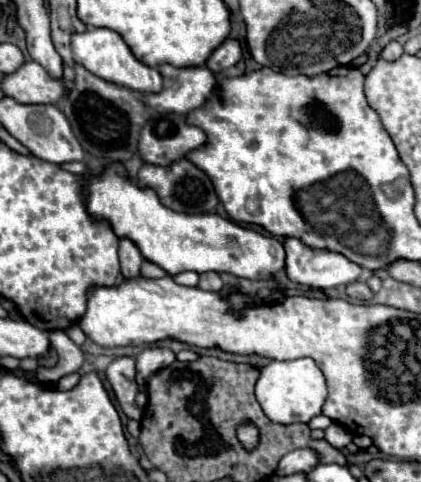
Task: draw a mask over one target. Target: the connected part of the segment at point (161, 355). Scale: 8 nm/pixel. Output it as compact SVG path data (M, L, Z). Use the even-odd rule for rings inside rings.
M147 348L137 356L137 382L139 388L145 390L147 380L161 368L175 362L175 352L171 348Z

